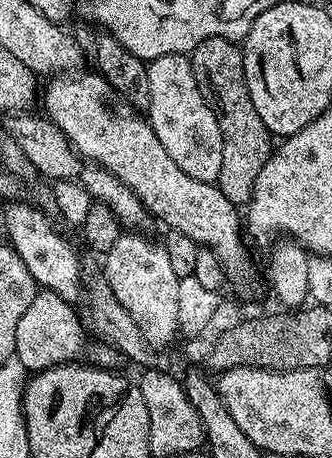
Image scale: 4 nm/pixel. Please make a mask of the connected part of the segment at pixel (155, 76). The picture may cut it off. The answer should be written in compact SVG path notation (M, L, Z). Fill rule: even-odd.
M170 54L169 56L157 56L152 62L147 63L149 72L149 104L146 113L157 140L161 140L165 152L173 156L177 168L185 172L185 176L193 176L193 180L218 183L221 172L221 128L217 124L217 116L211 105L205 100L201 88L195 79L195 73L191 67L191 59L186 54Z

